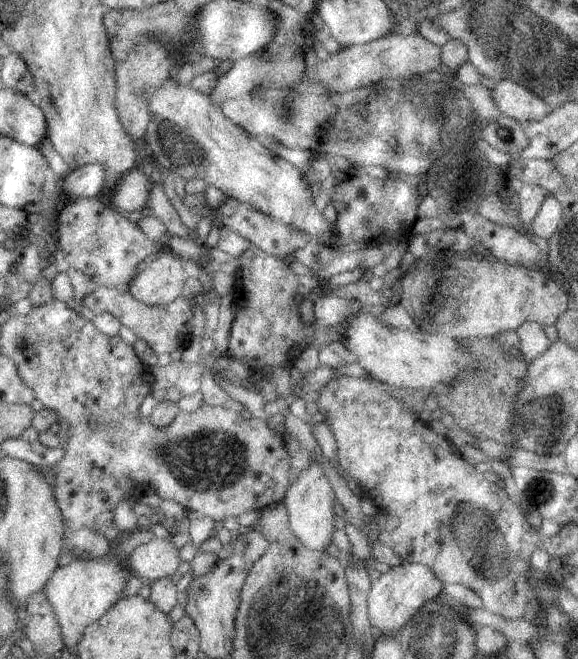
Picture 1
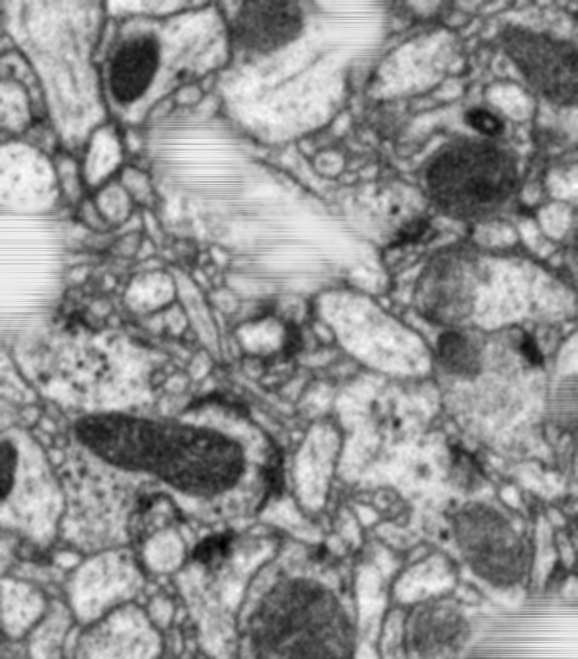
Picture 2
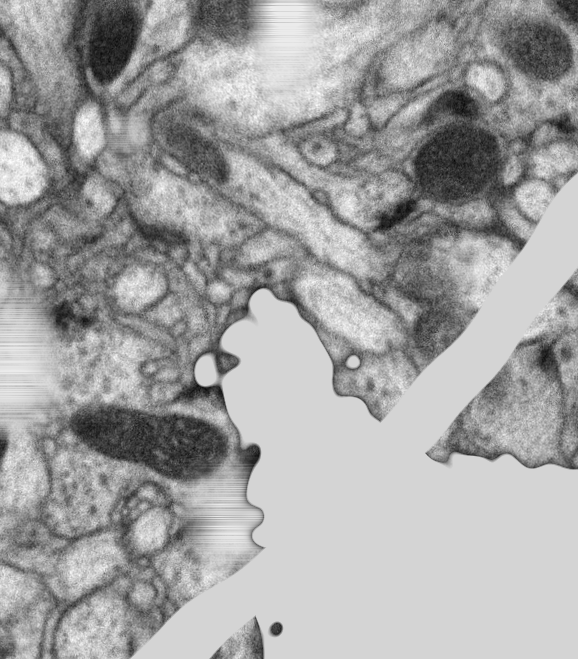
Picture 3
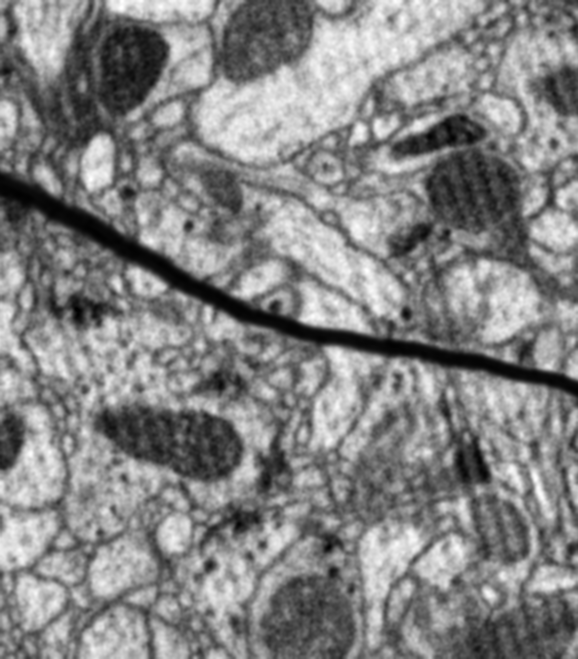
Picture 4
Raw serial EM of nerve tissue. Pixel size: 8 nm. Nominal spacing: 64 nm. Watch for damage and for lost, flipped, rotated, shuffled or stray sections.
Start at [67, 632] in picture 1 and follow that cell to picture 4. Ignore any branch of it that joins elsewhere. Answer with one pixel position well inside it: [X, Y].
[123, 565]

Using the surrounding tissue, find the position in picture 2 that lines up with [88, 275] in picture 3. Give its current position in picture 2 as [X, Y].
[98, 284]

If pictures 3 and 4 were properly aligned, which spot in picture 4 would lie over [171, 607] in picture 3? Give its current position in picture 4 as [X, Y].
[193, 619]

